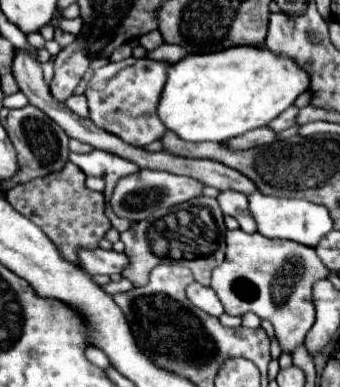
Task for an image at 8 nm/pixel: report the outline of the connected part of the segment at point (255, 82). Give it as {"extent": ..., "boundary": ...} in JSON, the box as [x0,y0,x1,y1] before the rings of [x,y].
{"extent":[158,46,310,142],"boundary":[[[230,46],[226,50],[210,54],[190,54],[176,62],[168,72],[168,82],[164,86],[158,116],[168,130],[176,132],[188,142],[224,142],[240,136],[248,130],[268,126],[278,114],[296,102],[296,98],[310,88],[310,74],[302,70],[294,58],[270,52],[266,46]]]}

